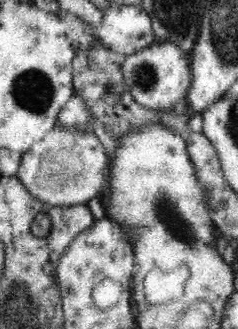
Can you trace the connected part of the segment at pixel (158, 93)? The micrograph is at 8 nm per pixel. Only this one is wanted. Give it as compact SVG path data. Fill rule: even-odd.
M155 41L137 53L126 56L121 69L126 87L130 88L135 102L155 111L174 109L178 99L186 98L192 83L189 59L190 55L182 53L182 49L170 41Z

